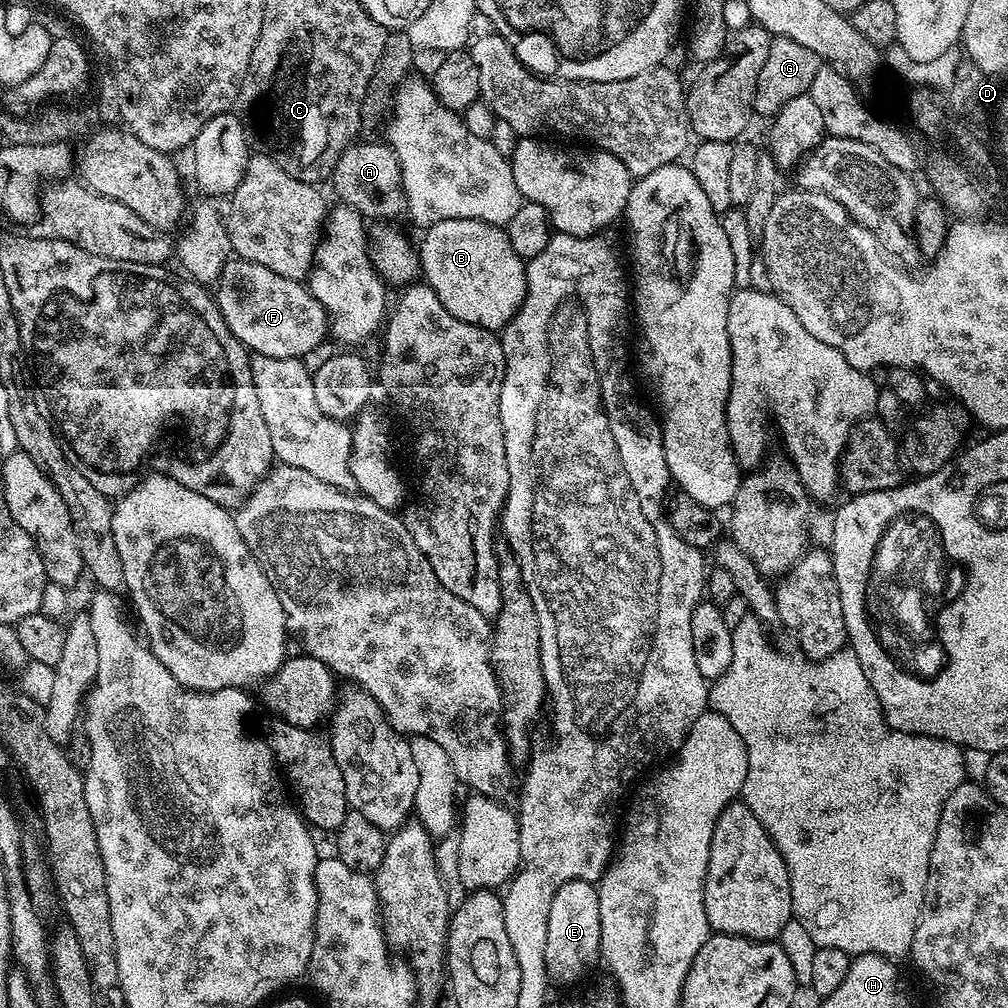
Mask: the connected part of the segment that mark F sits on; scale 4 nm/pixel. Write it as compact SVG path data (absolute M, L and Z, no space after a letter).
M236 258L228 263L215 285L214 299L216 305L220 307L226 326L232 331L232 336L238 338L249 353L257 356L287 360L303 358L308 351L323 345L330 332L328 311L301 281L282 278L282 274L274 274L274 270L266 270L266 266L258 266L258 262Z

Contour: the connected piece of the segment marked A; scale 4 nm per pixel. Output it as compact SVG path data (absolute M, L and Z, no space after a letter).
M353 142L348 145L332 167L330 183L332 192L339 203L345 208L352 208L359 216L371 218L373 221L384 222L388 216L396 216L405 211L404 190L400 187L400 167L396 155L391 148L383 143L360 144Z

